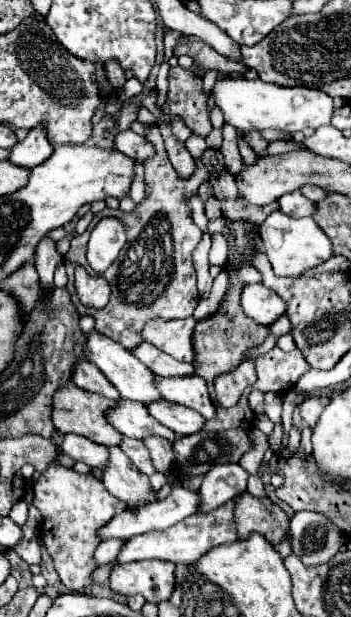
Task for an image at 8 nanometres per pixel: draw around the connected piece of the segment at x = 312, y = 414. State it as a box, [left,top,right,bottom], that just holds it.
[300,397,330,427]

